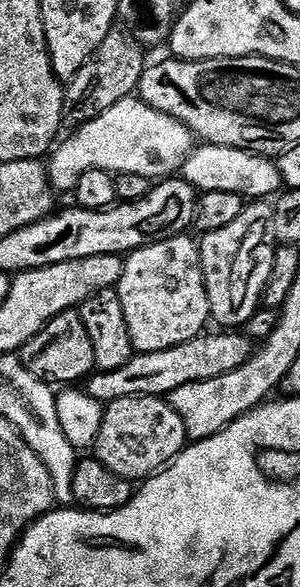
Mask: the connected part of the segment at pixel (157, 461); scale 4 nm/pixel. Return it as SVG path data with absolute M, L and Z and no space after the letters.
M128 396L105 404L103 426L99 426L99 438L95 445L95 458L103 462L107 470L115 470L115 474L123 478L141 482L172 464L174 458L187 447L188 440L183 418L175 414L168 399Z

